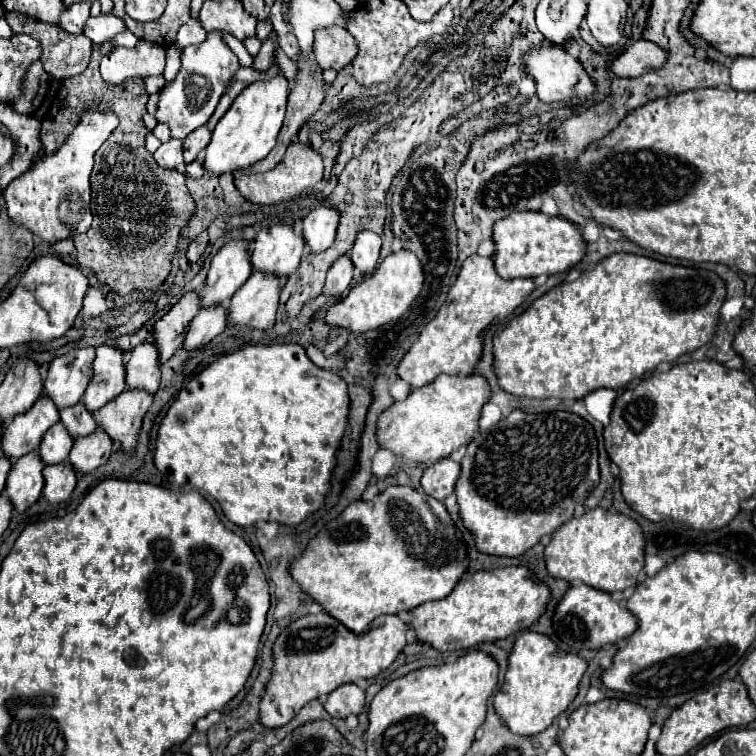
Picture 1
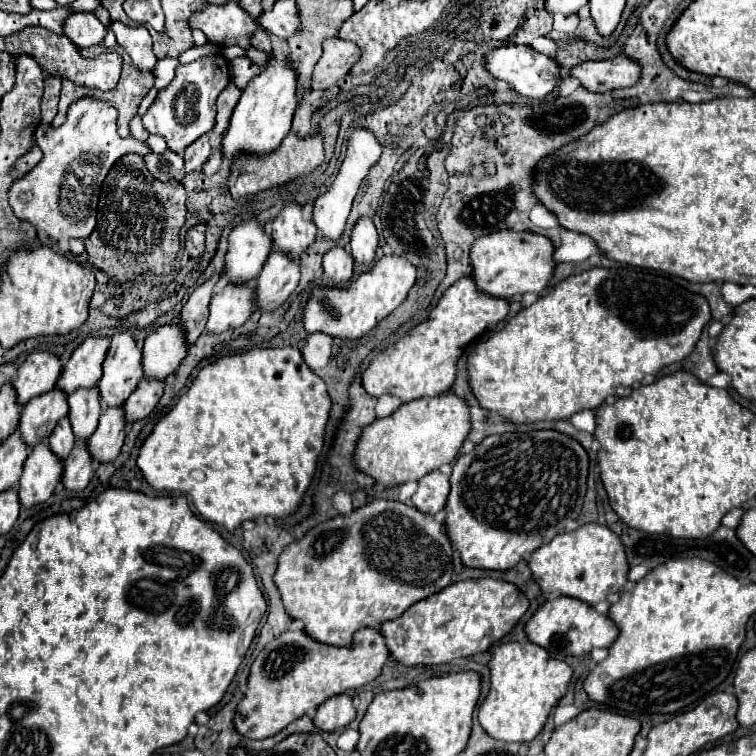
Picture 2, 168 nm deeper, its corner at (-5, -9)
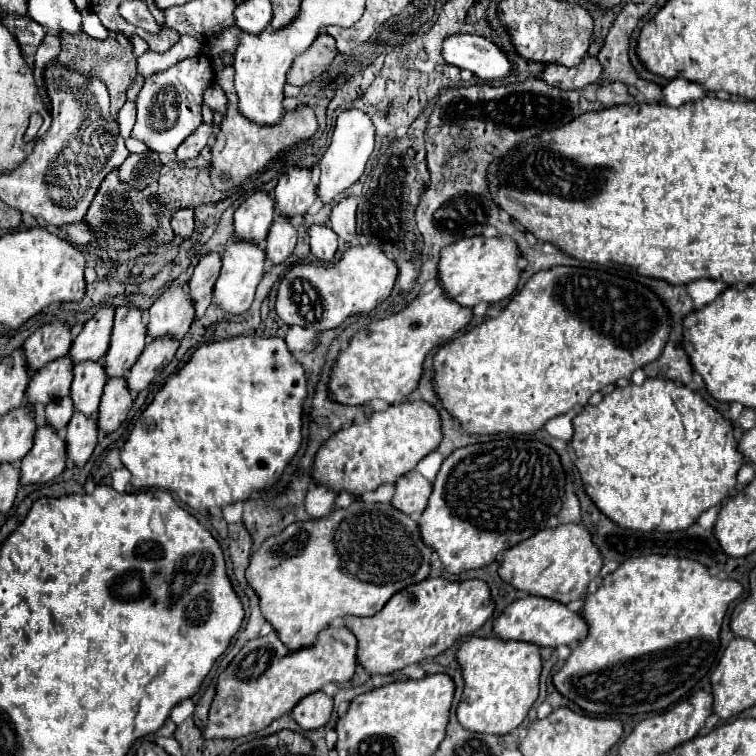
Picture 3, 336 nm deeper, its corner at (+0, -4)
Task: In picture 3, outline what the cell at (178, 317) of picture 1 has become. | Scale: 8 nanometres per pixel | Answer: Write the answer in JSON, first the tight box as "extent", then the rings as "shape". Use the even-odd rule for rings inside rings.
{"extent":[188,253,220,319],"shape":[[[208,253],[200,259],[192,279],[188,281],[188,293],[196,309],[196,319],[202,319],[204,311],[212,303],[212,289],[218,279],[218,273],[220,273],[220,255]]]}

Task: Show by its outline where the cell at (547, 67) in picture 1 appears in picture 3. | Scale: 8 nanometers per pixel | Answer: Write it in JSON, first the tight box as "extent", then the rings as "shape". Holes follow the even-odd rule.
{"extent":[442,35,516,81],"shape":[[[452,35],[444,41],[442,53],[450,65],[470,69],[476,77],[486,81],[516,75],[516,67],[506,51],[482,35]]]}

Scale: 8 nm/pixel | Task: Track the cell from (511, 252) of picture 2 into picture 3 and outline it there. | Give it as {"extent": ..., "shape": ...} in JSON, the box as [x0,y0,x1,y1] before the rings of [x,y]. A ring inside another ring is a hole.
{"extent":[440,235,522,307],"shape":[[[508,235],[502,237],[464,237],[456,241],[454,245],[448,245],[442,249],[440,257],[440,281],[454,301],[458,301],[464,307],[474,307],[480,301],[498,303],[506,297],[510,297],[522,277],[522,269],[516,265],[522,259],[522,253],[516,245],[516,241]]]}

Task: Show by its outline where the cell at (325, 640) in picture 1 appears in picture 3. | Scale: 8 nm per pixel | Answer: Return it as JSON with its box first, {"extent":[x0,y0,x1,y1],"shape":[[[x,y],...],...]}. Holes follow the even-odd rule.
{"extent":[204,623,358,739],"shape":[[[332,623],[314,645],[298,651],[290,651],[274,631],[248,641],[218,679],[204,737],[236,739],[266,729],[272,721],[290,713],[302,697],[320,691],[326,683],[350,681],[358,669],[356,653],[358,639],[342,623]]]}

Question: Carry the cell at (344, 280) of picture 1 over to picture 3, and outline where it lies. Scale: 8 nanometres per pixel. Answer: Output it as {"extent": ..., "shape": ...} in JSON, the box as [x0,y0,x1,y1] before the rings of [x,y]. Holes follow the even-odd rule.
{"extent":[310,225,338,263],"shape":[[[314,225],[310,229],[310,247],[312,255],[320,263],[334,263],[338,251],[338,235],[326,225]]]}

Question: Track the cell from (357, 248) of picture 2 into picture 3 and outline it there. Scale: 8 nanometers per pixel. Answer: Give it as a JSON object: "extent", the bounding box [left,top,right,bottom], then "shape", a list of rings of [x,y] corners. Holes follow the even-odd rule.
{"extent":[330,197,356,243],"shape":[[[348,197],[342,199],[330,215],[330,227],[334,229],[334,233],[344,241],[350,243],[352,239],[356,239],[356,199]]]}

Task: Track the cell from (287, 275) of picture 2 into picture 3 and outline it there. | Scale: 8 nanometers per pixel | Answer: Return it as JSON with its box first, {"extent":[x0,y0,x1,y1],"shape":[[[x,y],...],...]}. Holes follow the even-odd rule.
{"extent":[266,217,296,265],"shape":[[[280,217],[274,219],[274,225],[270,227],[270,237],[266,239],[266,257],[270,265],[282,265],[296,247],[296,229],[290,221],[280,221]]]}

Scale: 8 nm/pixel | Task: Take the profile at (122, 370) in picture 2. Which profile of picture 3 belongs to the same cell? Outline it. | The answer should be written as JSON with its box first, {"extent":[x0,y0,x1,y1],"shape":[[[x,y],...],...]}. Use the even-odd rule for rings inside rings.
{"extent":[102,305,146,377],"shape":[[[128,305],[118,307],[114,315],[110,349],[102,361],[108,377],[126,377],[144,347],[146,327],[142,323],[142,311]]]}

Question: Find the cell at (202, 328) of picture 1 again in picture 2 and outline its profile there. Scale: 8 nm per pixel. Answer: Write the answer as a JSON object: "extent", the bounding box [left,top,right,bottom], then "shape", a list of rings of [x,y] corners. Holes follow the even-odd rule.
{"extent":[205,282,255,334],"shape":[[[247,282],[247,286],[227,284],[213,296],[209,308],[211,314],[205,328],[207,332],[219,334],[245,324],[255,310],[255,282]]]}

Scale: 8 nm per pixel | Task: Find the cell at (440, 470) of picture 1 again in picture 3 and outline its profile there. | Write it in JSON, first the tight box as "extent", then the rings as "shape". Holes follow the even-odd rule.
{"extent":[392,471,432,515],"shape":[[[410,471],[396,481],[396,493],[392,503],[396,509],[408,515],[422,513],[428,505],[430,493],[432,493],[432,481],[422,477],[418,471]]]}

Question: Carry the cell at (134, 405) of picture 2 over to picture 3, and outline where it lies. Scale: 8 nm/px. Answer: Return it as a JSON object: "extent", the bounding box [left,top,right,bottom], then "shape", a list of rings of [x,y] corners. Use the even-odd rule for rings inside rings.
{"extent":[126,337,178,393],"shape":[[[170,337],[150,341],[128,373],[128,379],[126,379],[128,389],[134,393],[144,391],[154,381],[154,377],[160,375],[164,367],[174,359],[176,349],[178,349],[178,343],[172,341]]]}

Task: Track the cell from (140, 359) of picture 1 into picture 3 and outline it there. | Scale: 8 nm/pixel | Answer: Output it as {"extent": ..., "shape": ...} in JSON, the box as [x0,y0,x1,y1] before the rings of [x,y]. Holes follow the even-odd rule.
{"extent":[148,287,194,341],"shape":[[[166,287],[160,299],[148,311],[148,337],[172,337],[182,341],[194,321],[194,307],[190,295],[182,287]]]}

